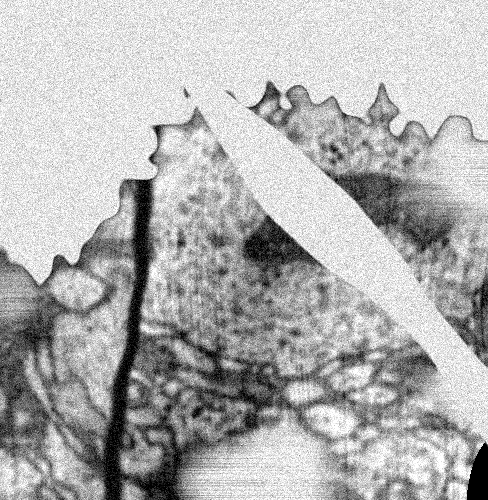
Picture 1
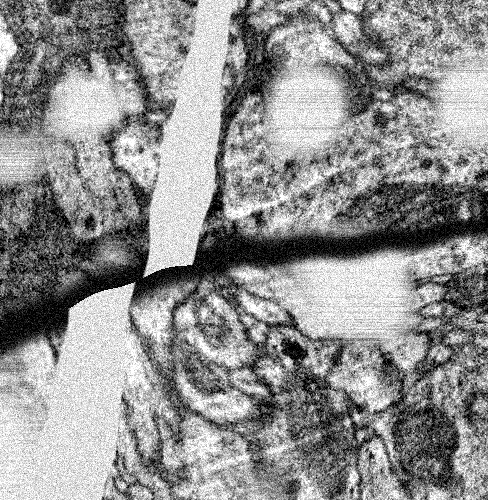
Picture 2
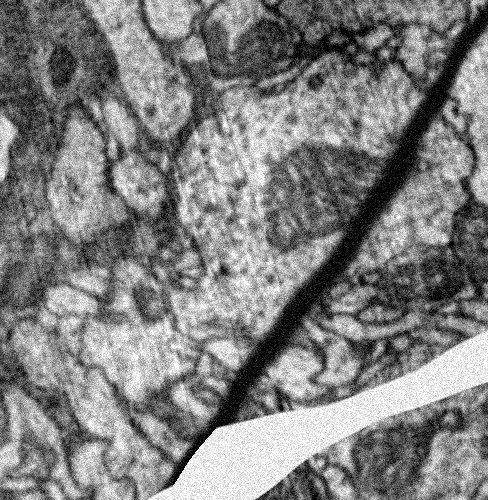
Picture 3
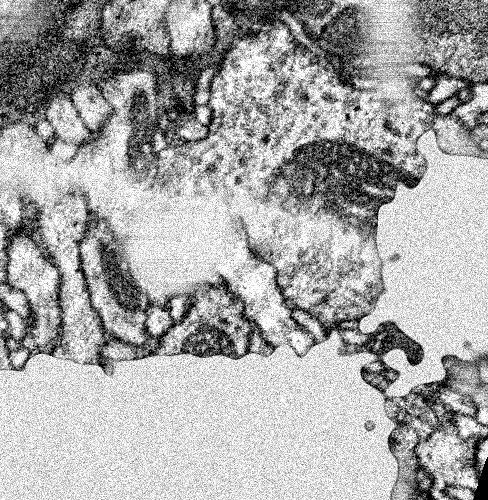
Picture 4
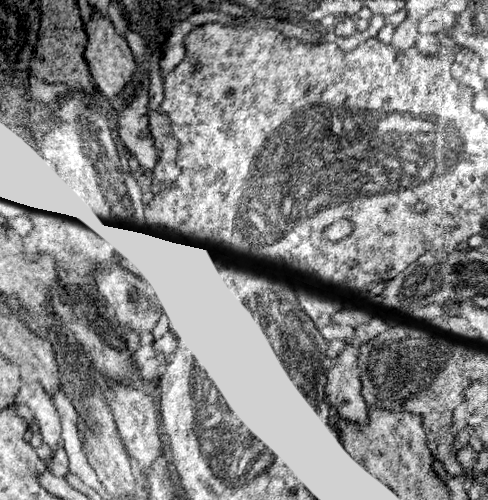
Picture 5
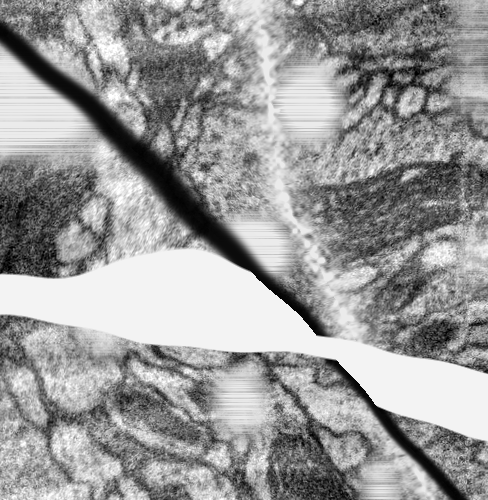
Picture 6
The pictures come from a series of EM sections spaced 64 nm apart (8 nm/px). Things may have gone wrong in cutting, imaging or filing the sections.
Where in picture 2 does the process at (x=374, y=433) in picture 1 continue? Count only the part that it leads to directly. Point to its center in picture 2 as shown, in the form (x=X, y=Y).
(x=439, y=354)

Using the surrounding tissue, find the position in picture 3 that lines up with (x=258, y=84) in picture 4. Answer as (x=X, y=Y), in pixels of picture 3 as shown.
(x=216, y=183)

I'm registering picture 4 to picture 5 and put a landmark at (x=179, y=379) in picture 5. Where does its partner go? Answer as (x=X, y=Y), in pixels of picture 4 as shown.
(x=170, y=346)

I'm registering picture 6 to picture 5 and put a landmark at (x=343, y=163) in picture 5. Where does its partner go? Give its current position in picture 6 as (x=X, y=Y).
(x=357, y=226)

